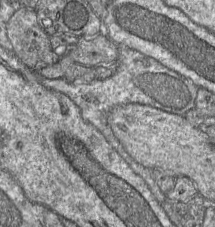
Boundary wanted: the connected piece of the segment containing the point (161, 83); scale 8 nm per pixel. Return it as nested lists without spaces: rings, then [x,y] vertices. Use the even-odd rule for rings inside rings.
[[[118,45],[118,51],[118,68],[109,78],[104,80],[95,79],[90,83],[84,84],[69,83],[63,78],[41,79],[41,83],[47,89],[65,94],[78,106],[83,119],[103,134],[109,144],[128,163],[130,168],[145,181],[155,199],[162,205],[166,200],[166,196],[156,183],[152,170],[137,163],[125,151],[108,124],[108,115],[118,105],[138,103],[184,116],[185,113],[195,107],[195,99],[199,87],[190,79],[163,66],[157,60],[141,52],[120,45]]]

